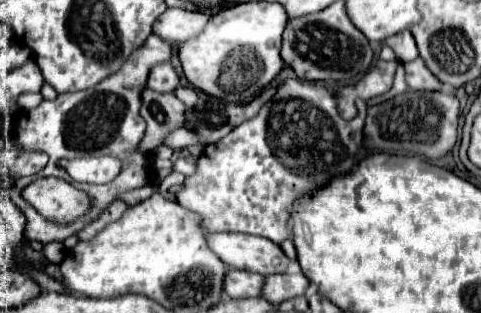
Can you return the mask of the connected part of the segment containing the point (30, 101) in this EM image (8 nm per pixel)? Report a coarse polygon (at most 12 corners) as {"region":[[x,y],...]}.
{"region":[[39,92],[19,96],[21,108],[35,108],[43,96]]}

